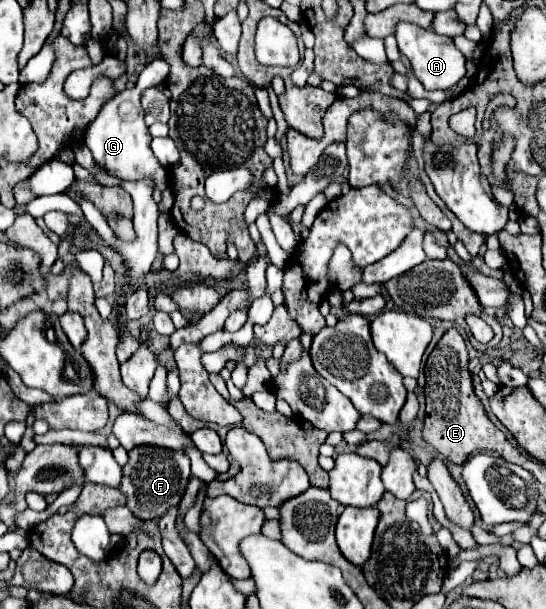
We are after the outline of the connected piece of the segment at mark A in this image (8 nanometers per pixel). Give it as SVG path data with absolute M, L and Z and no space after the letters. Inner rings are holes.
M397 23L395 37L399 51L411 61L415 77L423 83L427 91L451 89L465 75L465 55L453 45L451 37L437 35L433 29L423 29L413 23Z

